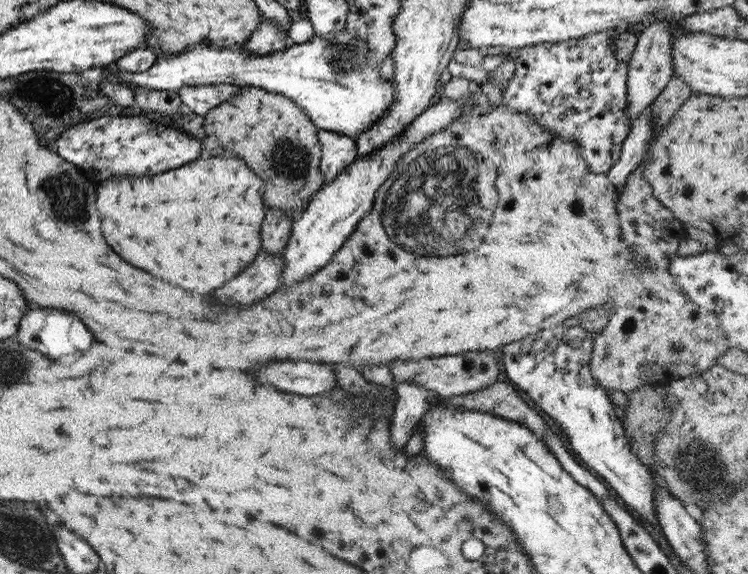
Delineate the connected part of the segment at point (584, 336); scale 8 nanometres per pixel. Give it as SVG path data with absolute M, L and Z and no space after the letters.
M561 324L549 326L545 330L525 336L521 340L505 344L500 348L503 368L506 371L505 376L511 384L515 384L519 390L525 392L525 395L527 394L547 416L559 425L559 428L567 435L570 450L573 450L577 458L586 464L588 471L606 480L607 484L611 486L611 490L621 498L630 513L645 518L645 522L649 522L653 528L660 530L657 517L655 517L655 509L653 509L656 496L655 486L657 486L658 480L651 469L643 465L629 448L618 409L610 402L609 393L599 387L589 373L593 337L595 337L595 333L587 332L585 328L579 326L567 328Z

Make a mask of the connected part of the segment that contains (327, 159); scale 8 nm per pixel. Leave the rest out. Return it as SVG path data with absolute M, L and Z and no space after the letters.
M318 129L320 144L320 162L318 168L324 182L331 182L341 170L345 170L356 158L356 144L351 136L340 135Z

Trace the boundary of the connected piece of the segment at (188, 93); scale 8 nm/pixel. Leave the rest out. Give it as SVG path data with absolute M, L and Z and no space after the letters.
M213 84L205 86L187 86L179 88L177 95L183 104L183 108L189 115L204 115L207 110L217 106L219 102L229 100L239 92L239 85Z

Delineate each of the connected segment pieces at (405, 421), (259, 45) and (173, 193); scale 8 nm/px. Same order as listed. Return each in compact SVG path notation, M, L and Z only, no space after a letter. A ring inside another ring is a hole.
M406 383L397 385L393 390L396 394L396 402L389 416L389 442L395 450L401 450L412 436L423 413L431 405L439 402L439 396Z
M262 18L259 26L245 40L243 48L245 52L251 52L251 56L271 54L286 48L286 39L281 34L281 26Z
M225 157L197 158L151 178L105 180L105 184L99 184L97 188L97 196L105 202L105 210L97 210L101 216L101 232L111 250L127 264L149 272L155 278L167 280L167 284L173 282L173 286L185 292L201 296L237 276L257 256L259 226L263 220L261 186L263 182L245 166L243 160ZM173 254L217 254L217 266L213 266L213 262L193 262L193 266L177 264Z

